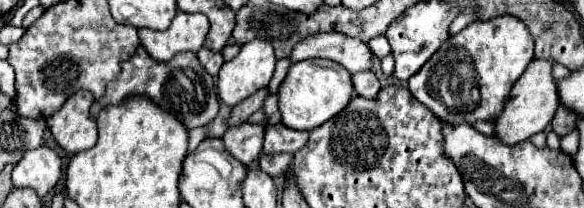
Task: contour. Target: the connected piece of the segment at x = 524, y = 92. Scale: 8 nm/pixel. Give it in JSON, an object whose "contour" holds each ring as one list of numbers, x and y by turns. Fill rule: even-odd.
{"contour":[[532,60,524,76,514,84,506,106,502,108,502,114,494,120,494,134,498,140,506,146,514,146,518,142,524,142,532,138,534,134,542,132,554,118,556,108,560,106,558,102,558,90,556,90,556,80,552,78,552,60]]}

